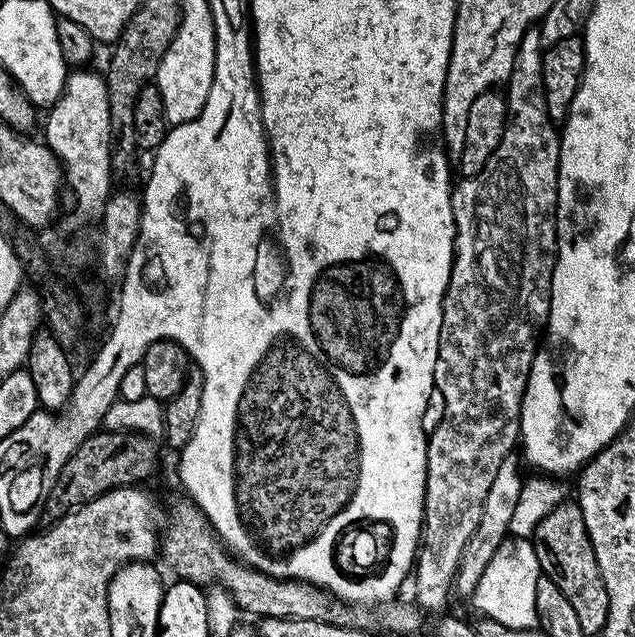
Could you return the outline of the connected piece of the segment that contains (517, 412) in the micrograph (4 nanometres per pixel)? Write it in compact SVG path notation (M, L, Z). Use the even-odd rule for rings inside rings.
M531 28L523 36L523 40L519 40L517 45L517 51L515 52L515 64L513 65L513 71L509 77L507 83L507 105L509 107L509 116L505 120L505 131L503 132L503 140L499 140L499 148L495 148L493 155L487 160L487 164L477 174L470 174L462 177L460 181L454 185L453 188L453 219L455 220L455 240L453 241L453 267L451 268L451 276L449 277L449 287L445 289L445 299L441 305L441 335L439 336L439 352L437 353L437 359L435 360L435 372L433 373L433 385L439 391L443 392L443 420L439 420L439 424L435 428L435 432L428 435L429 447L427 448L427 484L425 485L425 521L423 523L423 529L421 531L421 545L417 552L417 561L415 563L415 578L417 574L417 598L415 602L422 611L428 612L428 610L441 610L449 602L449 594L454 593L453 582L457 578L457 569L459 568L459 560L463 556L463 548L467 548L467 540L471 540L471 532L475 532L475 528L479 528L479 516L483 516L483 500L487 500L487 491L491 489L491 483L495 480L495 475L499 472L499 464L503 464L503 460L510 457L514 453L515 447L519 442L519 435L521 432L521 397L525 391L525 385L529 379L529 373L531 372L531 364L533 358L537 355L537 348L539 345L539 339L542 337L543 331L546 329L549 321L549 301L551 300L551 276L553 275L553 269L557 263L557 169L559 168L559 152L561 151L561 139L559 137L558 127L555 125L552 118L550 118L547 112L547 100L545 99L545 89L543 88L543 56L545 50L541 44L541 32L540 29Z

